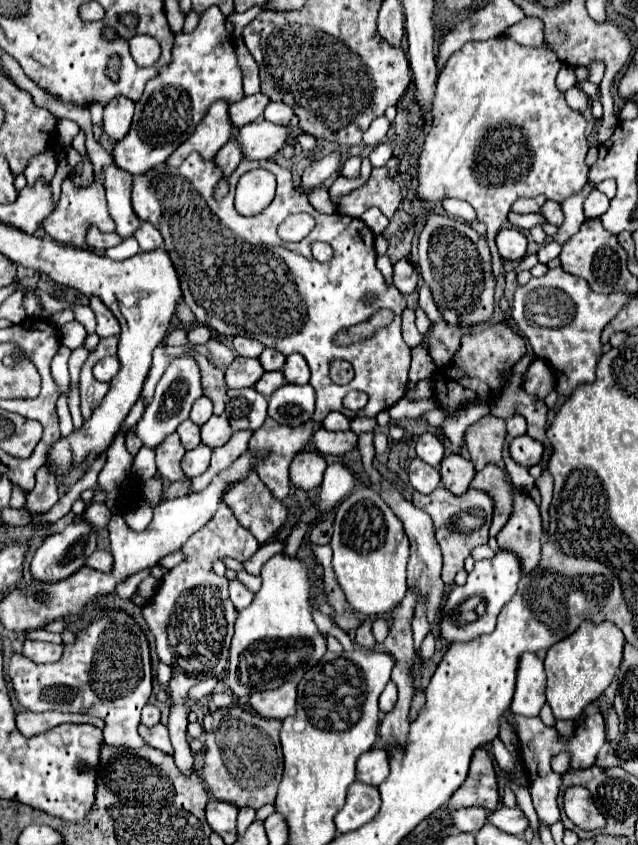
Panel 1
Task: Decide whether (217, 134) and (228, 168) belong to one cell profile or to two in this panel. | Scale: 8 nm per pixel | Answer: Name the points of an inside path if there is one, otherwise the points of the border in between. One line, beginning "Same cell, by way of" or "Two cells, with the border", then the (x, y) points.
Two cells, with the border (213, 160), (216, 157), (218, 150), (220, 150), (220, 148), (222, 148), (224, 144), (227, 144), (228, 140), (231, 140), (233, 137)

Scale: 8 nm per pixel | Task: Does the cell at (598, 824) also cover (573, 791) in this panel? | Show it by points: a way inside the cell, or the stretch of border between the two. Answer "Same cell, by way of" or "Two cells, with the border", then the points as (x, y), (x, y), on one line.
Same cell, by way of (585, 806)

